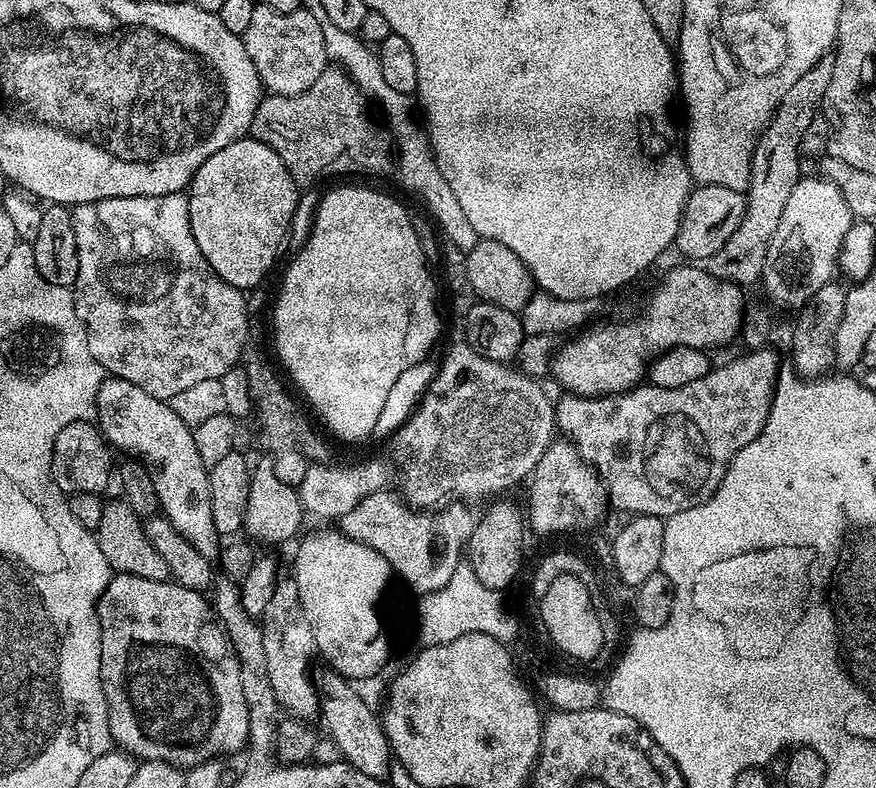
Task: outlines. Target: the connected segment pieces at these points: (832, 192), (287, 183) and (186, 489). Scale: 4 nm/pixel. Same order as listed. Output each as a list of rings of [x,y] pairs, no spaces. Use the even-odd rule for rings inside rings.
[[[801,178],[794,186],[794,194],[790,194],[786,201],[786,210],[782,210],[778,228],[768,243],[759,278],[759,283],[764,284],[772,299],[794,308],[803,307],[810,297],[818,294],[818,290],[833,279],[832,268],[834,272],[840,247],[854,222],[844,195],[828,180],[815,179]]]
[[[236,140],[202,162],[190,181],[186,195],[194,242],[198,244],[202,258],[206,258],[214,274],[241,290],[258,287],[264,275],[271,270],[280,252],[280,243],[289,235],[292,215],[295,214],[298,185],[290,170],[286,170],[282,158],[278,158],[278,154],[274,154],[274,150],[270,150],[270,146],[261,140]]]
[[[105,378],[100,384],[98,390],[98,398],[96,399],[96,407],[98,409],[98,427],[104,434],[104,439],[108,441],[109,445],[113,449],[128,452],[129,457],[135,458],[144,465],[144,469],[150,474],[150,478],[154,484],[154,490],[158,494],[160,499],[159,511],[165,512],[168,515],[168,520],[181,532],[182,535],[188,539],[188,548],[193,552],[202,554],[206,559],[215,561],[219,557],[222,549],[222,538],[216,533],[216,527],[214,526],[214,514],[210,514],[210,486],[208,485],[208,469],[202,466],[202,458],[198,458],[198,449],[194,446],[194,438],[192,437],[192,429],[186,426],[186,422],[182,422],[182,418],[178,418],[178,414],[174,414],[171,403],[154,398],[150,394],[146,394],[146,390],[142,390],[137,384],[131,384],[128,380],[122,380],[119,378]]]

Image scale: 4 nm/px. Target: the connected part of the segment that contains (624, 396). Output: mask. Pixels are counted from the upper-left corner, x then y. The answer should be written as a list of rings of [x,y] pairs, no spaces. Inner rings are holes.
[[[765,346],[762,348],[758,348],[752,351],[749,351],[747,354],[749,356],[742,356],[738,360],[732,360],[729,364],[724,364],[717,367],[715,370],[708,372],[701,380],[698,382],[690,382],[690,386],[682,386],[681,388],[658,388],[655,386],[647,386],[648,388],[643,388],[644,386],[637,386],[632,389],[630,392],[622,392],[618,396],[573,396],[571,394],[561,395],[561,400],[558,399],[554,404],[554,424],[557,429],[560,428],[564,432],[573,432],[576,437],[574,437],[575,443],[578,445],[583,457],[588,461],[589,464],[592,465],[593,469],[598,473],[603,487],[606,489],[607,495],[610,497],[611,503],[612,500],[617,504],[620,508],[625,508],[628,511],[628,514],[639,514],[641,516],[658,516],[661,518],[667,518],[673,516],[674,514],[678,514],[679,512],[684,512],[688,508],[693,508],[694,506],[698,506],[704,500],[710,499],[714,493],[718,490],[718,486],[722,482],[722,478],[724,475],[728,473],[728,466],[732,463],[733,458],[739,454],[746,446],[750,446],[750,442],[754,442],[754,438],[758,438],[758,434],[762,430],[762,426],[764,425],[764,419],[768,416],[768,411],[772,408],[772,395],[776,393],[776,377],[779,376],[780,370],[782,367],[782,361],[779,360],[778,357],[775,356],[774,353],[771,352],[771,347]]]

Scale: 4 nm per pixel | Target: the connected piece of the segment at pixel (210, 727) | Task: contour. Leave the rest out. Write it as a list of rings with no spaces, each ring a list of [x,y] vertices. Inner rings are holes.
[[[113,575],[108,581],[106,590],[100,595],[98,605],[98,628],[102,642],[102,658],[100,659],[100,677],[102,690],[106,694],[108,707],[108,727],[113,741],[123,751],[144,762],[163,760],[165,764],[175,764],[181,770],[191,770],[200,764],[215,761],[223,752],[236,752],[243,749],[248,742],[248,703],[242,690],[242,674],[240,659],[236,656],[234,646],[228,637],[228,631],[221,626],[216,617],[216,610],[201,593],[193,588],[183,588],[179,582],[168,580],[147,580],[137,576]]]

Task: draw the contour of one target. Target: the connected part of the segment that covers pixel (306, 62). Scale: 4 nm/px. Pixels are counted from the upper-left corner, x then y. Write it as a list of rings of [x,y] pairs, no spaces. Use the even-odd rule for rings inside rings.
[[[257,6],[242,39],[246,46],[246,54],[250,54],[250,62],[254,62],[254,70],[258,70],[261,85],[269,93],[278,96],[302,94],[302,90],[314,86],[314,82],[330,64],[326,54],[326,42],[322,38],[322,26],[318,26],[318,18],[314,18],[314,14],[303,10],[275,12],[273,8]]]

